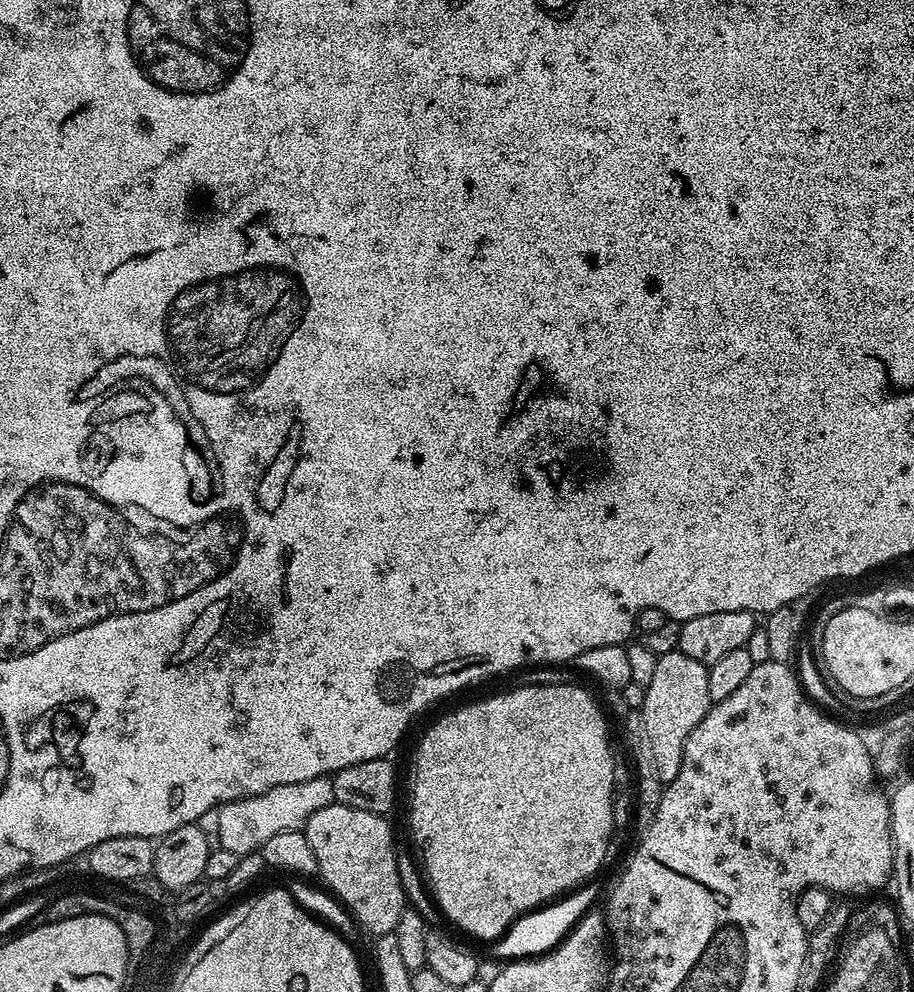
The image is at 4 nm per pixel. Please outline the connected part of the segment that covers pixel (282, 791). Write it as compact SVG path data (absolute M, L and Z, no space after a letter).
M319 776L310 782L290 782L290 786L267 788L262 794L220 805L216 816L216 836L219 847L230 850L235 856L251 856L259 853L274 834L295 832L318 810L333 803L332 781Z

